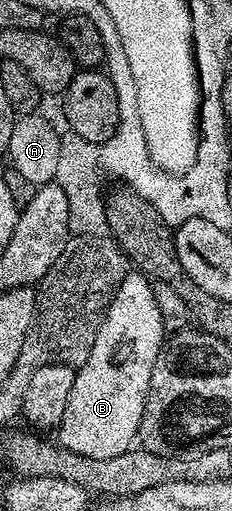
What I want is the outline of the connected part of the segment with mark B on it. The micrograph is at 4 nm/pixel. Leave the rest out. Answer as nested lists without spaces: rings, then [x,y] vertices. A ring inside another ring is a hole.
[[[137,269],[126,274],[106,310],[100,333],[96,333],[96,345],[92,345],[92,353],[88,353],[88,361],[77,368],[72,381],[72,393],[68,393],[68,405],[62,414],[62,424],[56,429],[56,439],[72,453],[80,453],[80,457],[120,457],[120,453],[135,446],[152,381],[152,365],[156,365],[156,357],[164,346],[164,328],[160,321],[160,309],[156,306],[154,283],[146,278]]]

